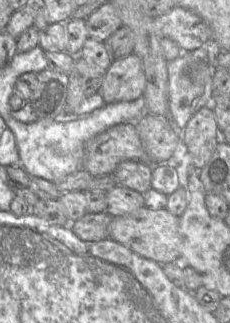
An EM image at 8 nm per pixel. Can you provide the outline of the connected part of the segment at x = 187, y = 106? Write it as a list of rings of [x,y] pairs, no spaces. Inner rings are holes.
[[[207,50],[182,52],[176,59],[167,62],[169,105],[168,120],[173,120],[183,130],[189,119],[207,103],[213,101],[213,69],[206,61]]]

